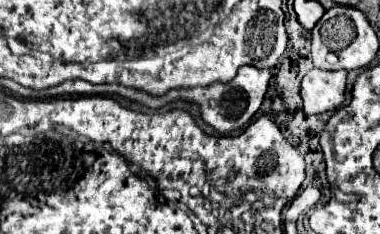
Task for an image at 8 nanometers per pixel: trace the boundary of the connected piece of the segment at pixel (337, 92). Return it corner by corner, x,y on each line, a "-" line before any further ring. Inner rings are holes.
309,70
301,82
305,114
323,114
337,110
345,100
345,80
347,70

